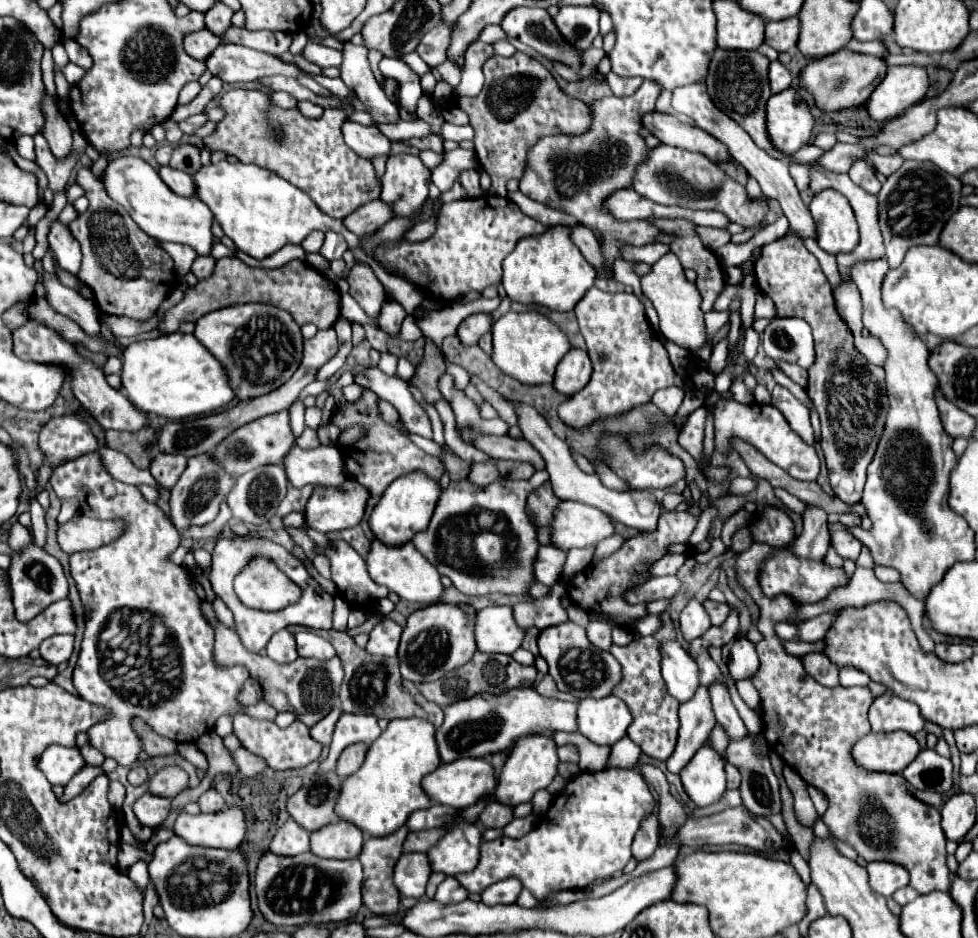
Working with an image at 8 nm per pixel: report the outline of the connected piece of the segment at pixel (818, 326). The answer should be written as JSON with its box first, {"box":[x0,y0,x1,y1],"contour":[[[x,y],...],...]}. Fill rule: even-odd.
{"box":[755,234,889,504],"contour":[[[785,234],[763,246],[763,252],[755,262],[755,278],[759,290],[773,298],[777,316],[799,316],[813,328],[817,360],[809,368],[807,394],[821,418],[821,448],[829,468],[831,488],[845,504],[857,504],[861,500],[867,466],[875,456],[887,420],[889,402],[885,396],[885,372],[881,366],[867,364],[857,352],[853,332],[835,308],[827,276],[823,274],[819,260],[801,240]],[[847,462],[851,462],[851,468],[845,466]]]}

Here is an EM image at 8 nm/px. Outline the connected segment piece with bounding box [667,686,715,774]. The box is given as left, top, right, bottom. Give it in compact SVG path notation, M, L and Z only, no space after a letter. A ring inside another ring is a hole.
M699 686L699 692L695 692L695 696L687 700L687 704L679 706L679 720L681 728L677 748L667 760L667 770L673 774L679 774L681 768L693 758L715 724L711 698L705 686Z

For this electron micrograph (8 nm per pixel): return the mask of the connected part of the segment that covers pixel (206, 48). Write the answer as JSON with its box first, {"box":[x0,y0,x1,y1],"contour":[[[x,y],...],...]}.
{"box":[183,28,219,60],"contour":[[[203,28],[199,32],[189,32],[183,44],[185,44],[185,52],[189,52],[193,58],[205,60],[219,46],[219,40],[215,40],[215,36],[211,36],[211,32]]]}

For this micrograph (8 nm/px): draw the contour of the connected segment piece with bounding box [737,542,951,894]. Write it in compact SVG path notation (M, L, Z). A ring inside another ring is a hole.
M753 542L751 548L741 552L737 558L739 582L749 590L761 610L757 622L757 630L763 634L763 640L757 644L761 666L751 680L761 692L763 732L767 742L777 750L787 766L827 796L829 808L823 822L835 840L853 846L867 862L887 860L907 868L911 876L909 886L919 894L929 894L933 890L949 892L951 872L947 868L947 840L939 824L939 810L915 800L901 774L863 770L855 760L851 760L851 748L855 742L871 732L867 720L867 710L873 702L871 690L865 686L821 686L807 674L801 656L785 652L783 642L775 632L775 624L795 620L799 604L787 594L771 600L759 588L759 568L775 552L777 548L771 548L769 544Z

